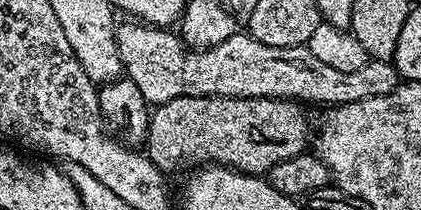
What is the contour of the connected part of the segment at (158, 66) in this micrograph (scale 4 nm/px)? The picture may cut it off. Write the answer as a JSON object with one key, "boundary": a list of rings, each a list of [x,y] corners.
{"boundary":[[[142,22],[117,25],[117,41],[120,62],[125,79],[136,82],[140,86],[140,94],[144,94],[147,105],[157,106],[172,98],[181,96],[227,96],[228,98],[276,98],[277,100],[296,100],[303,105],[322,104],[326,108],[334,108],[338,104],[360,102],[360,98],[376,98],[379,94],[392,94],[400,83],[400,77],[393,63],[388,60],[367,59],[364,66],[357,70],[335,70],[320,62],[316,54],[303,46],[264,46],[264,42],[256,42],[248,34],[239,34],[220,42],[211,48],[191,50],[183,44],[179,33],[167,30],[162,26],[147,26]]]}

